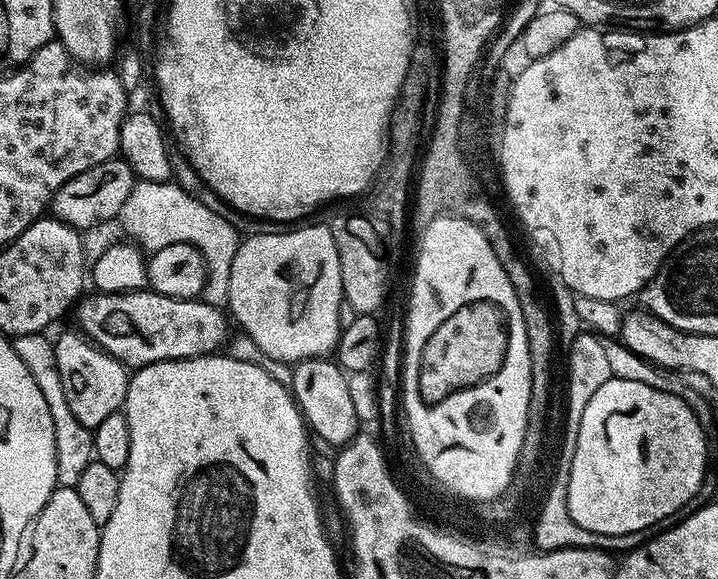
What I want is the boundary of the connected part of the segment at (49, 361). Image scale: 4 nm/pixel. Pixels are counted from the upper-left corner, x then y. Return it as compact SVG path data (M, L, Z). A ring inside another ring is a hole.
M44 332L34 334L22 334L12 340L12 349L26 362L26 370L38 382L38 390L42 390L42 398L46 398L46 406L50 406L50 418L54 418L54 438L56 439L56 483L62 488L75 488L78 486L78 478L82 478L86 466L90 466L96 451L96 442L93 429L82 426L78 418L74 418L74 413L70 411L70 405L66 402L66 393L62 391L62 374L58 374L58 362L56 361L56 346L51 339L47 340Z

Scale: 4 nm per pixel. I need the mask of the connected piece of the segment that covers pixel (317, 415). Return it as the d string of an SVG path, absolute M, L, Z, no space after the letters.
M321 358L303 360L291 370L293 372L290 392L304 416L303 423L307 424L315 435L317 432L328 444L349 444L361 431L362 423L355 413L353 399L350 398L349 377L343 367L335 359Z

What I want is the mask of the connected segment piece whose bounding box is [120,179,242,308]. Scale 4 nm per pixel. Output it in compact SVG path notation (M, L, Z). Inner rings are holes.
M139 179L123 206L121 222L125 232L130 235L127 237L134 239L145 251L153 252L178 244L194 245L200 249L208 268L208 282L202 298L219 308L227 305L231 268L242 238L226 218L198 202L195 196L186 194L173 181L154 183Z

